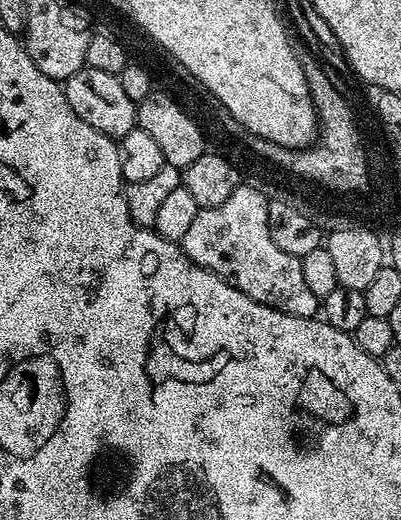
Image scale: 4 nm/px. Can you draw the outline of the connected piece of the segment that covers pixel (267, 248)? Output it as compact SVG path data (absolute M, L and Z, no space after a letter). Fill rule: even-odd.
M246 182L239 183L238 188L232 190L232 194L228 194L228 199L220 202L220 206L200 208L193 213L195 216L191 218L190 225L182 232L180 247L189 260L224 278L236 290L248 294L248 298L252 298L257 304L293 316L317 317L320 312L320 297L312 294L312 290L306 284L301 259L280 250L280 246L272 242L272 234L268 234L269 209L270 200L260 189L253 188Z

